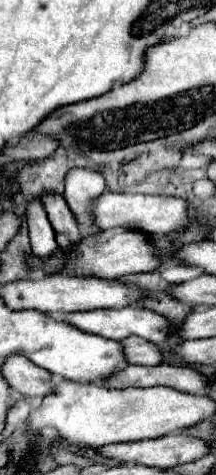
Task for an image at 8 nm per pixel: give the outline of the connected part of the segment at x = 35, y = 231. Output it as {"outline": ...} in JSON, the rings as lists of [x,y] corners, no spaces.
{"outline":[[[39,198],[31,200],[27,206],[27,226],[31,250],[35,256],[47,258],[49,254],[55,254],[55,250],[59,250],[59,244],[55,242],[55,232],[47,220],[45,208]]]}

